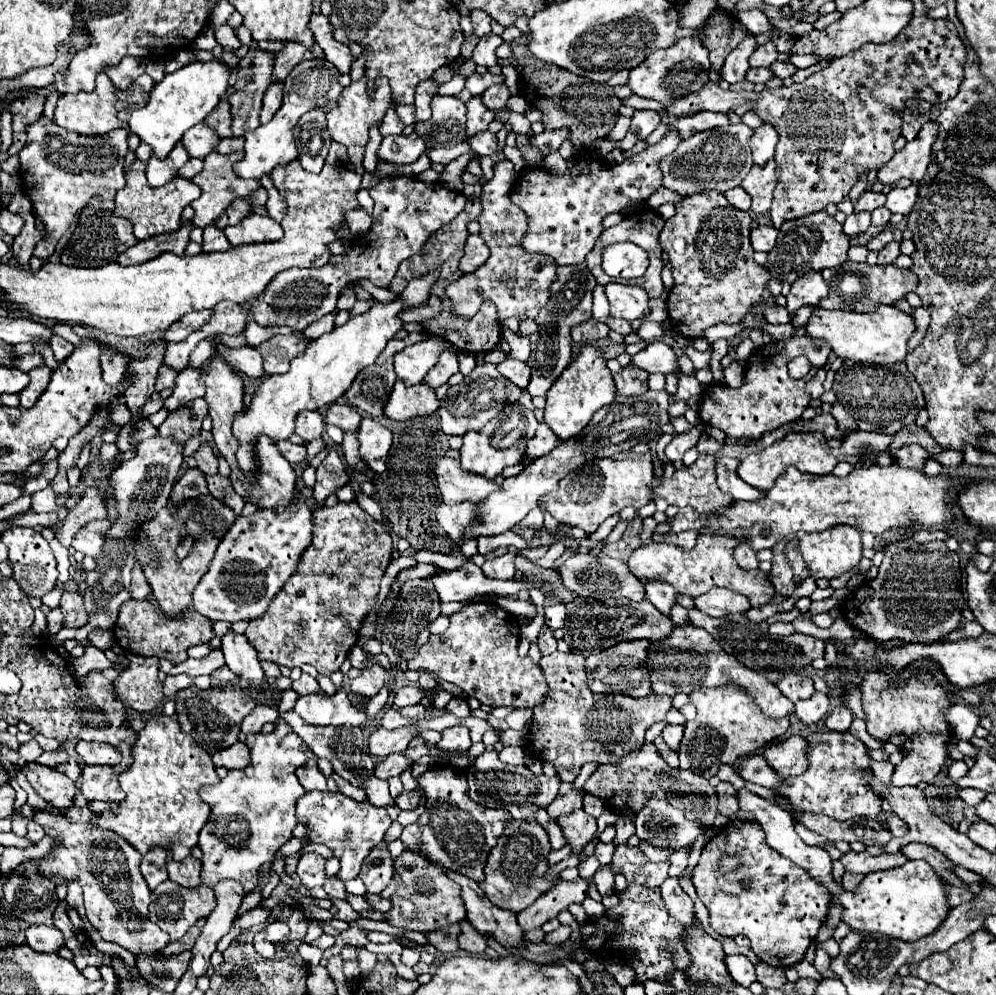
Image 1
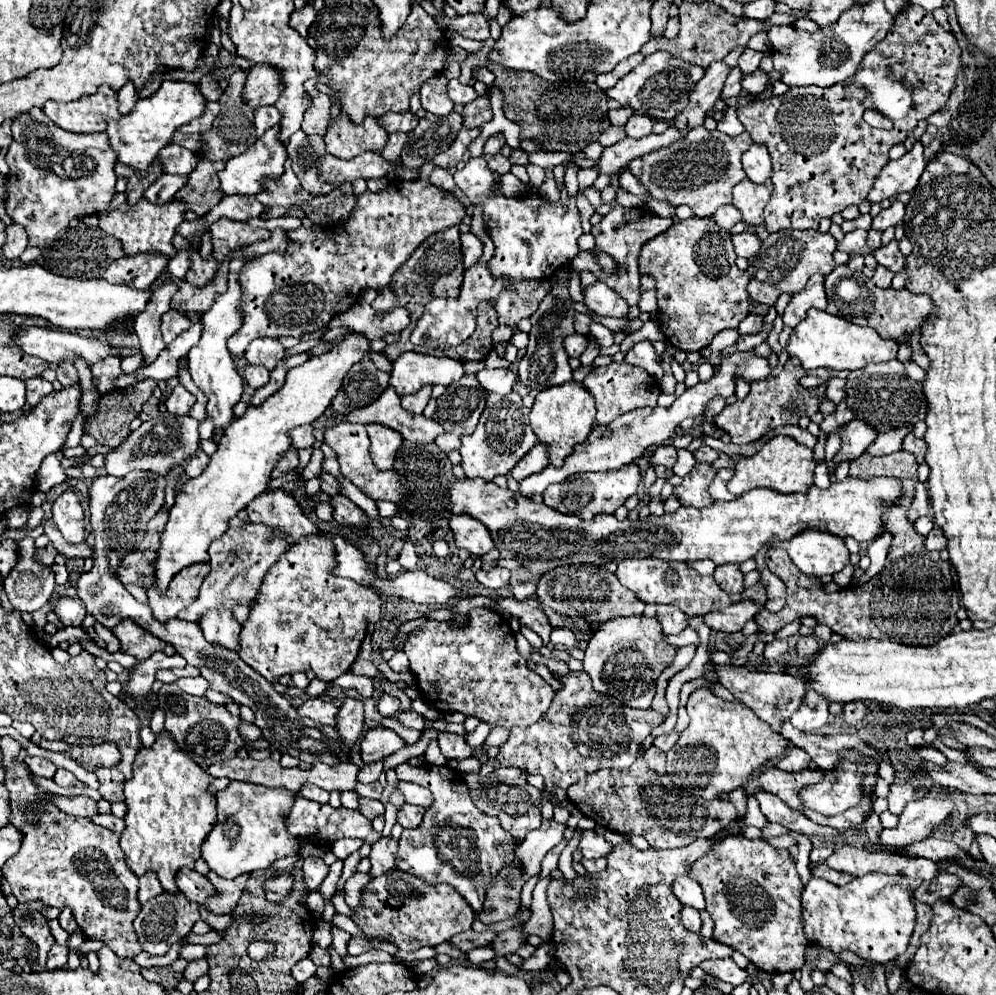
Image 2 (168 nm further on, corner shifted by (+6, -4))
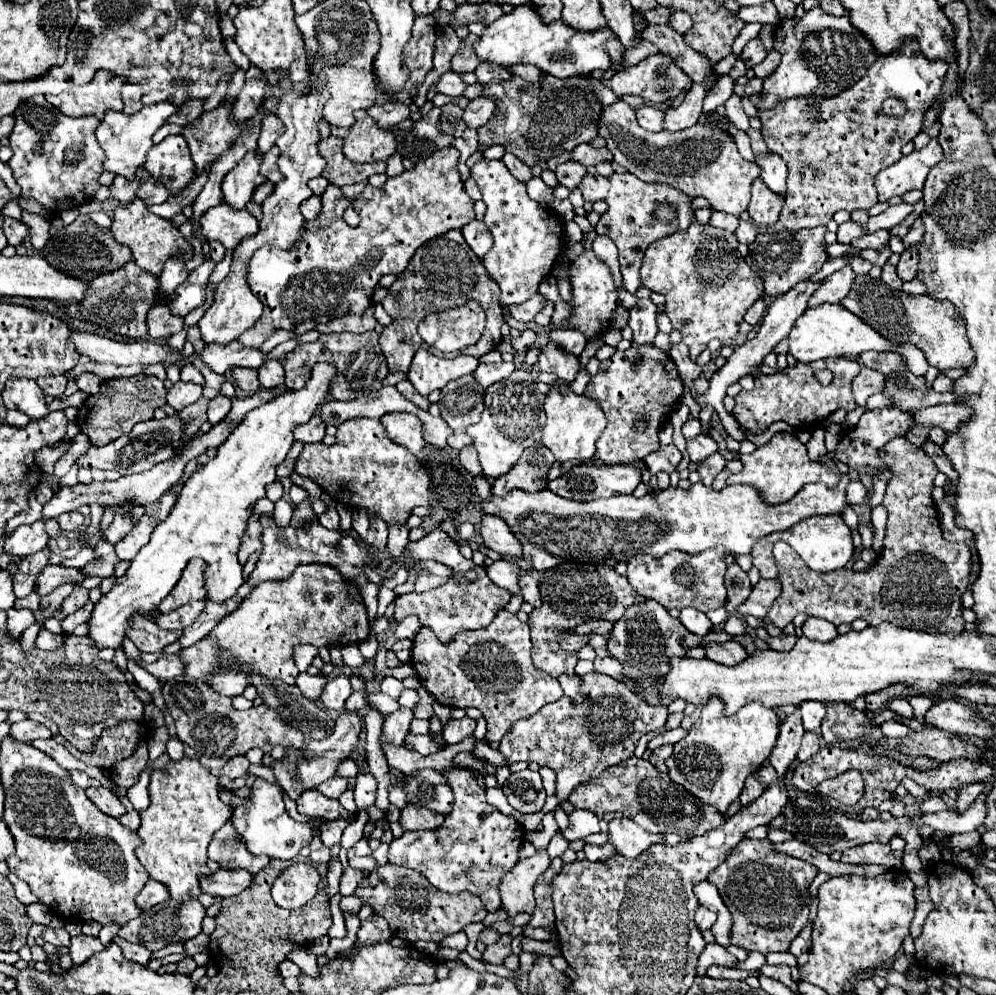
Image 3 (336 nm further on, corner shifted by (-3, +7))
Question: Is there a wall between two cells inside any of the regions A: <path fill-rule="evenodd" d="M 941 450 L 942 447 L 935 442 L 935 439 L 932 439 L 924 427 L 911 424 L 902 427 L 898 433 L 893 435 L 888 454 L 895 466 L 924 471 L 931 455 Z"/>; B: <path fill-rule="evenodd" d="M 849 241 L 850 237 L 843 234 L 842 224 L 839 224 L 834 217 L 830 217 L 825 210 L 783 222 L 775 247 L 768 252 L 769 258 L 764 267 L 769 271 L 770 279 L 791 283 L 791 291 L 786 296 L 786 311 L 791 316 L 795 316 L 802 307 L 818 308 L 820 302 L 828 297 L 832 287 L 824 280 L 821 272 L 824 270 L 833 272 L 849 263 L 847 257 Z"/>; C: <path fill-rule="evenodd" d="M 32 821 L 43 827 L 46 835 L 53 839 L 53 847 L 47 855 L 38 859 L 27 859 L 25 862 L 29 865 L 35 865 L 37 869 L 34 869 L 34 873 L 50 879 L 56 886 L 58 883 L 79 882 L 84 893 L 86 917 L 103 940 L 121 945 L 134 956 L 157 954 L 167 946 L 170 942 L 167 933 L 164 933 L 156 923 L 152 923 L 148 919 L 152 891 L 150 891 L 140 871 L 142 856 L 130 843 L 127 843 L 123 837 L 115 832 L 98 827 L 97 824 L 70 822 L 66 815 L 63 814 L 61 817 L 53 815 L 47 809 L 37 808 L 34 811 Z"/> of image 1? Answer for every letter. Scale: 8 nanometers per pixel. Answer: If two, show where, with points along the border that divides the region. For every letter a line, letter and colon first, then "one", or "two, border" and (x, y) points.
A: two, border (888, 450), (915, 443), (923, 446), (931, 454)
B: two, border (820, 272), (812, 269), (798, 277), (791, 284)
C: one

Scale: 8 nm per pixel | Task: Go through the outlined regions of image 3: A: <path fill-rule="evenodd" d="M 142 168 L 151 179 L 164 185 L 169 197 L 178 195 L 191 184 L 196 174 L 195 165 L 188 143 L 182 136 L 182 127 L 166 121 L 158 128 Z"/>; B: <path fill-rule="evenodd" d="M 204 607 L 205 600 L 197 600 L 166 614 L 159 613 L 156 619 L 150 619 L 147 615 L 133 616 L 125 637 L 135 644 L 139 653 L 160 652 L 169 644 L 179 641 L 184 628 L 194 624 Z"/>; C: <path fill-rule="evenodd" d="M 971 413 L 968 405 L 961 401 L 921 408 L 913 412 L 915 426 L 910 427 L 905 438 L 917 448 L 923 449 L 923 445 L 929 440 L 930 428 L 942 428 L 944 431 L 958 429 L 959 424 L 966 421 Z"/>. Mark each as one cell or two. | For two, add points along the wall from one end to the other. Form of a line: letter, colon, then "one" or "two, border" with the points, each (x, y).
A: two, border (181, 135), (170, 134), (153, 145)
B: two, border (155, 619), (155, 622), (163, 629), (178, 629), (182, 631)
C: one

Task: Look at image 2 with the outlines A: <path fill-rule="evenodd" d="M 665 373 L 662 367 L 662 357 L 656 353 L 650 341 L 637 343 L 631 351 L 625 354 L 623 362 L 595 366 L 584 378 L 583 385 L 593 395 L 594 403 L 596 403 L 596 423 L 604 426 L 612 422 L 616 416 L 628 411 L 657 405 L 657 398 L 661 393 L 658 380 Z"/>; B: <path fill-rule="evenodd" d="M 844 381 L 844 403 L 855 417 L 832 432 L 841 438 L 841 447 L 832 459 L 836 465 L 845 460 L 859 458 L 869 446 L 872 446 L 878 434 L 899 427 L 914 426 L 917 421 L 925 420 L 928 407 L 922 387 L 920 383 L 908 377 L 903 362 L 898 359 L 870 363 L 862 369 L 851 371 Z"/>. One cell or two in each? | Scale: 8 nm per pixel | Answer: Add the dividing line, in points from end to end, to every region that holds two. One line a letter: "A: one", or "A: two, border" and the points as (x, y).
A: two, border (624, 361), (634, 366), (639, 366), (657, 380)
B: two, border (854, 418), (862, 419), (878, 433)

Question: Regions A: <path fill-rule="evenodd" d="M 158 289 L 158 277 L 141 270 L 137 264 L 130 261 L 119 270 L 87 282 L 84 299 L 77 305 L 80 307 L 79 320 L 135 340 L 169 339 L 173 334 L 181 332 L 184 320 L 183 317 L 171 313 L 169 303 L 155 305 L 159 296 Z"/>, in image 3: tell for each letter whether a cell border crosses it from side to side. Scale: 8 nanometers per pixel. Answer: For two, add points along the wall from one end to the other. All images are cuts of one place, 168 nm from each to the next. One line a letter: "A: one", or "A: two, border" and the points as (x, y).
A: two, border (154, 304), (146, 314), (147, 337)

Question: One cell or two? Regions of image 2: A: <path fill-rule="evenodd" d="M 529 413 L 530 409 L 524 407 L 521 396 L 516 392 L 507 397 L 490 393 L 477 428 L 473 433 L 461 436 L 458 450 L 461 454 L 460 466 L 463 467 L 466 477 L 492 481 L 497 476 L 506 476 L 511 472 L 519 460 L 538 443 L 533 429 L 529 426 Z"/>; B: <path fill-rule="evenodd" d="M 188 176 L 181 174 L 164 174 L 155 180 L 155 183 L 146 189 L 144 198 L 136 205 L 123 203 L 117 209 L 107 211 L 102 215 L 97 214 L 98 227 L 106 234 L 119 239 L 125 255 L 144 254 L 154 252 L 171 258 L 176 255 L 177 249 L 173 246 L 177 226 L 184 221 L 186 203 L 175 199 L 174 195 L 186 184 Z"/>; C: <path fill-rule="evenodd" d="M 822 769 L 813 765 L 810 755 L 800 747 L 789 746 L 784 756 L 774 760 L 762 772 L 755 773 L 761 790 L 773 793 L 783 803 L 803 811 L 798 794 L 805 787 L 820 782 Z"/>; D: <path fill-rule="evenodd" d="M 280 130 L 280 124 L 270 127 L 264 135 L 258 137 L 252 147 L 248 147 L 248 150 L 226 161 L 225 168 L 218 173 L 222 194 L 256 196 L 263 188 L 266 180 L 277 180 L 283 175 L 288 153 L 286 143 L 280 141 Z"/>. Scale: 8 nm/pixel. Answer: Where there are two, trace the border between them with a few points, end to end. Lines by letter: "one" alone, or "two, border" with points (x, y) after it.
A: one
B: two, border (144, 198), (146, 197), (156, 203), (173, 198)
C: two, border (771, 764), (783, 770), (793, 772), (812, 765)
D: one

